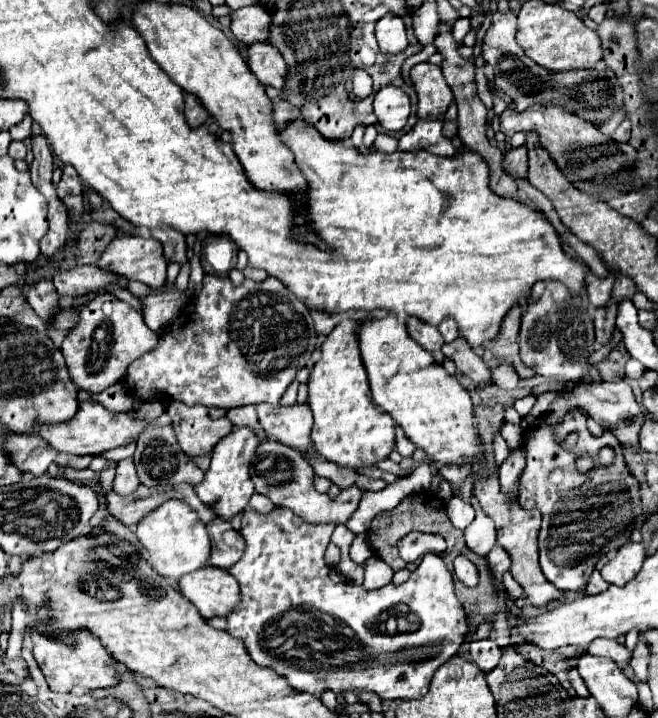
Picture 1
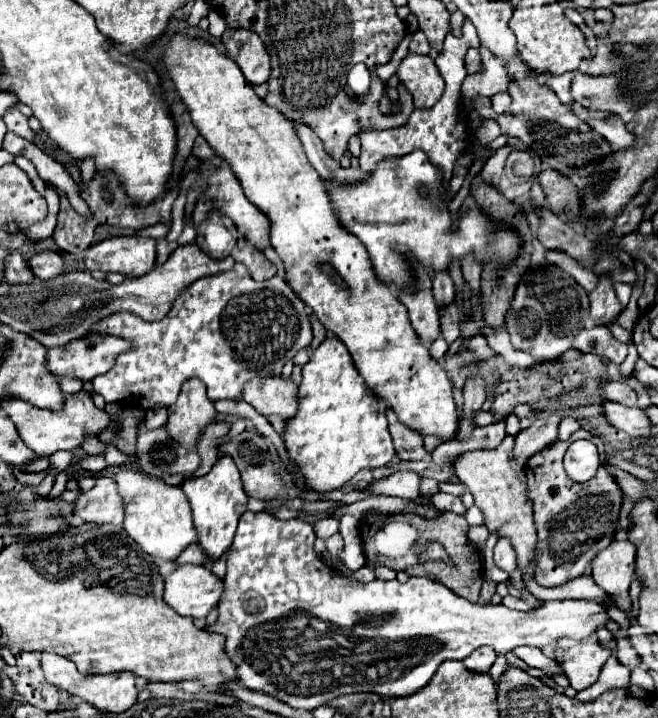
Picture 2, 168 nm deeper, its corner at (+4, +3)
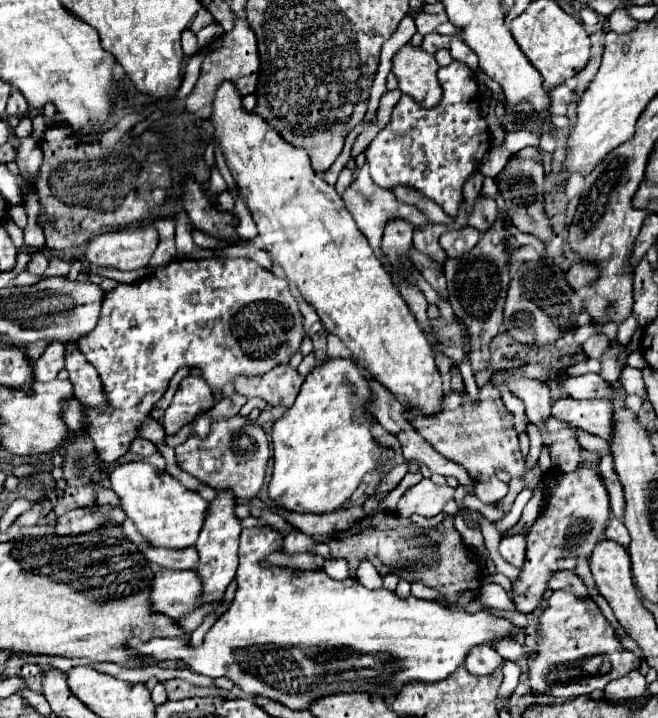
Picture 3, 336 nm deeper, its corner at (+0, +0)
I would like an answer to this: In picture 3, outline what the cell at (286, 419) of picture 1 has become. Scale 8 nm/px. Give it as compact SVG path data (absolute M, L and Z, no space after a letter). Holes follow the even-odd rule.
M288 364L276 366L264 376L238 376L234 386L238 394L248 398L264 398L268 406L290 408L300 392L304 378Z

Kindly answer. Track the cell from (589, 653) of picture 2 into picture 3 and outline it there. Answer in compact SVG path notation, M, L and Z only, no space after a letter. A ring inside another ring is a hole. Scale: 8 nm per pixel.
M556 590L556 592L554 592L554 594L552 594L552 596L550 596L550 600L548 600L548 608L546 608L546 610L544 610L544 612L542 612L542 616L540 616L540 618L538 618L538 622L536 622L536 624L538 624L538 634L539 634L539 642L538 642L538 648L534 648L534 650L532 650L532 652L530 652L530 654L528 654L528 676L530 676L530 678L532 678L532 694L552 694L552 696L562 696L562 698L576 698L576 696L582 696L582 694L592 694L592 692L594 692L594 690L596 690L596 688L600 688L600 690L602 690L602 688L604 688L604 686L606 686L606 684L608 684L608 682L610 682L610 680L614 680L614 678L618 678L618 676L620 676L620 674L626 674L626 670L628 670L628 672L630 672L630 670L638 670L638 668L640 668L640 656L636 656L636 654L632 654L632 652L626 652L626 650L624 650L624 648L622 648L622 644L620 644L620 640L618 640L618 636L616 636L616 632L614 632L614 628L612 628L612 626L610 626L610 622L608 622L608 620L606 620L606 618L604 618L604 616L602 616L602 612L600 610L600 608L598 608L598 604L596 604L596 602L594 602L594 600L592 600L592 598L590 598L590 596L576 596L576 594L570 594L570 592L564 592L564 590ZM596 654L604 654L604 656L606 656L606 658L610 658L610 662L612 662L612 668L610 668L610 672L608 672L608 674L596 674L596 676L586 676L586 674L584 674L584 678L574 678L574 680L572 680L572 682L568 682L568 686L564 686L564 684L560 684L560 682L554 682L554 674L552 674L552 672L550 672L550 670L564 670L564 665L569 665L572 664L572 662L574 662L574 664L572 664L572 666L576 666L576 662L584 662L584 658L592 658L592 656L596 656Z

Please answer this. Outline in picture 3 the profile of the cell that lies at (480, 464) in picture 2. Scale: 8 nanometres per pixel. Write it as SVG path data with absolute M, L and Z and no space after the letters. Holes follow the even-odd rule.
M486 384L480 388L478 398L460 396L454 390L446 396L448 398L444 398L442 408L434 416L426 416L418 410L406 410L406 418L420 432L420 436L442 456L462 464L478 482L488 482L498 470L506 470L510 476L522 476L526 468L518 446L518 434L512 426L512 414L504 408L500 390Z

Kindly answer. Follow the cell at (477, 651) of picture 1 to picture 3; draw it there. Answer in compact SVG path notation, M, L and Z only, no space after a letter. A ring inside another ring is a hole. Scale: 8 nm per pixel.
M480 644L468 652L468 656L464 660L464 668L474 676L486 676L486 674L492 674L500 662L502 662L502 658L498 656L498 652L492 646Z

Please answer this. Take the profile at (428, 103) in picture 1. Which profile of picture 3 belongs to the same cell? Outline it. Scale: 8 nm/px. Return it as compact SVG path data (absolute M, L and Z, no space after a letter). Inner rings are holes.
M412 44L402 46L392 58L392 74L398 78L398 88L420 102L420 106L436 106L442 90L436 78L438 64L432 54Z

